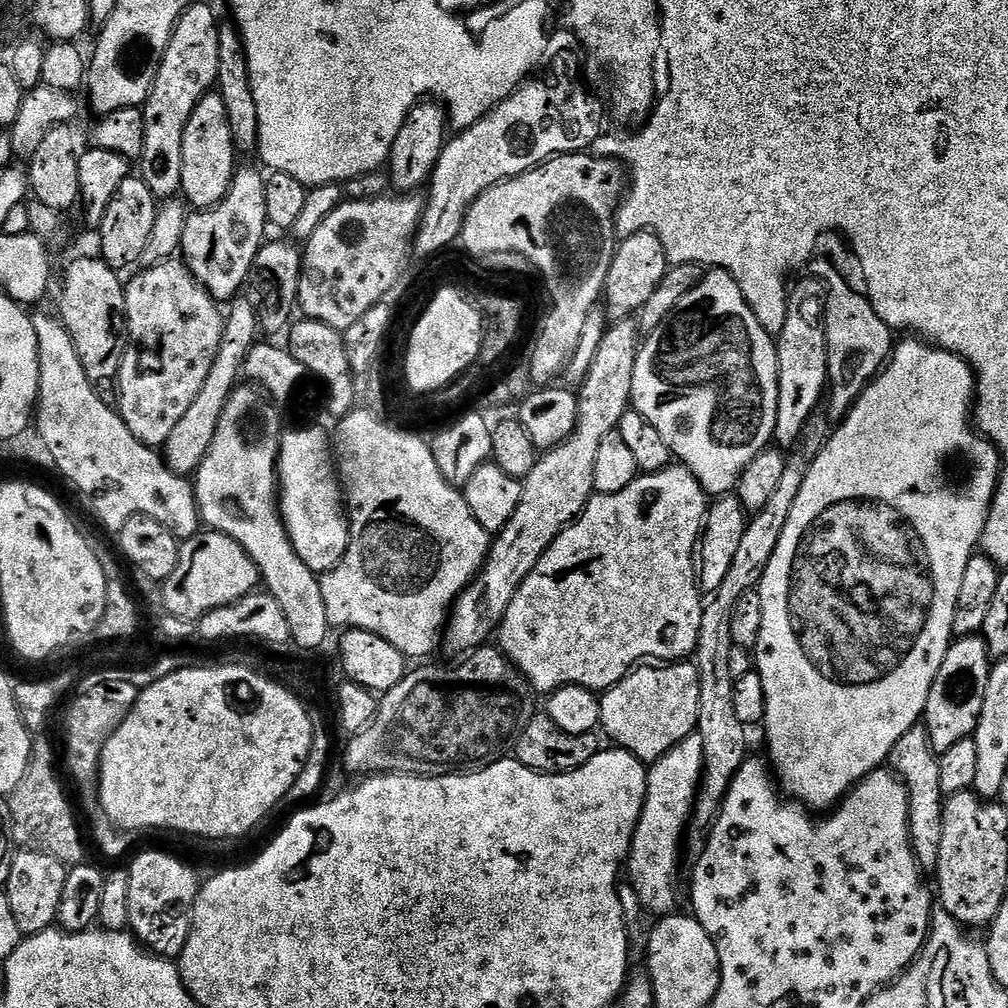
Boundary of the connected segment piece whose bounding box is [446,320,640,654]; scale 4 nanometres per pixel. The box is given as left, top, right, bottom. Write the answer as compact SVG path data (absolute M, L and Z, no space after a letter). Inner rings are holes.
M619 321L607 329L583 387L579 389L580 420L571 438L559 448L548 450L537 459L519 491L516 513L491 541L480 575L473 580L450 609L446 620L446 644L452 652L468 654L489 643L488 635L499 629L514 594L533 572L546 550L565 528L583 512L594 495L594 462L606 436L619 429L620 419L632 400L634 366L639 356L639 327L633 321ZM622 336L609 342L610 338ZM472 648L472 649L471 649Z

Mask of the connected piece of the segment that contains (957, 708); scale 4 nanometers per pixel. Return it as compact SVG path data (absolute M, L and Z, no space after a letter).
M979 635L957 639L948 649L938 670L938 678L930 690L930 698L922 717L928 729L932 749L938 754L943 754L975 733L978 718L982 718L982 702L986 698L986 684L990 682L992 665L993 661L988 655L988 643Z

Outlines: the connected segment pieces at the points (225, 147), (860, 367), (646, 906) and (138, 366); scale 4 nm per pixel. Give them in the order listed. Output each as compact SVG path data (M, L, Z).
M209 94L194 110L184 132L180 183L183 199L196 210L207 210L221 204L232 188L232 179L236 177L238 167L236 156L238 157L238 149L232 141L230 122L226 118L226 106L220 95Z
M813 259L810 269L816 276L824 279L828 287L828 301L824 304L824 339L828 342L828 384L830 385L830 396L832 392L832 408L839 414L851 412L852 405L861 399L862 393L880 375L882 369L887 365L894 351L894 329L877 314L872 305L871 299L863 291L855 292L838 273L832 269L828 260Z
M693 734L685 738L682 743L676 745L671 751L667 753L655 764L648 768L648 797L644 800L644 808L640 812L640 821L636 824L636 833L632 836L632 850L628 853L626 861L626 876L629 876L630 886L636 892L636 897L640 900L641 909L645 913L653 912L653 917L663 918L669 914L675 913L676 908L676 863L680 860L680 840L682 844L682 837L685 835L686 829L690 824L690 817L694 811L696 803L696 794L700 787L700 775L704 773L704 747L702 746L702 738L699 734Z
M173 258L163 264L157 264L154 268L141 271L141 273L141 276L134 277L130 282L128 280L126 284L125 313L126 319L128 318L128 332L132 335L133 342L140 347L140 353L137 354L136 360L128 360L120 368L120 404L118 403L118 411L126 422L128 429L137 436L141 443L149 446L163 446L168 443L170 434L176 429L178 422L182 422L182 418L188 416L188 411L196 407L198 394L206 382L206 378L212 369L212 364L216 361L216 355L220 349L226 316L222 311L221 305L212 299L211 294L192 277L188 267L179 259Z

